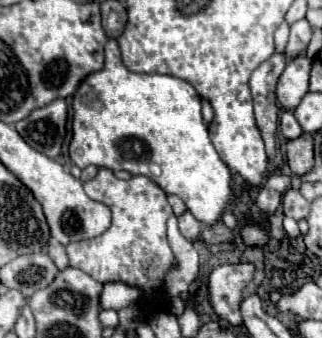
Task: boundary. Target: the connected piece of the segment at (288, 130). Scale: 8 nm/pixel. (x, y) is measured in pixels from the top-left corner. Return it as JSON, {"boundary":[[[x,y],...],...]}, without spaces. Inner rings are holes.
{"boundary":[[[285,111],[281,115],[281,125],[279,127],[281,127],[281,133],[285,135],[285,139],[297,139],[303,133],[303,129],[299,127],[299,123],[297,123],[297,119],[291,111]]]}

